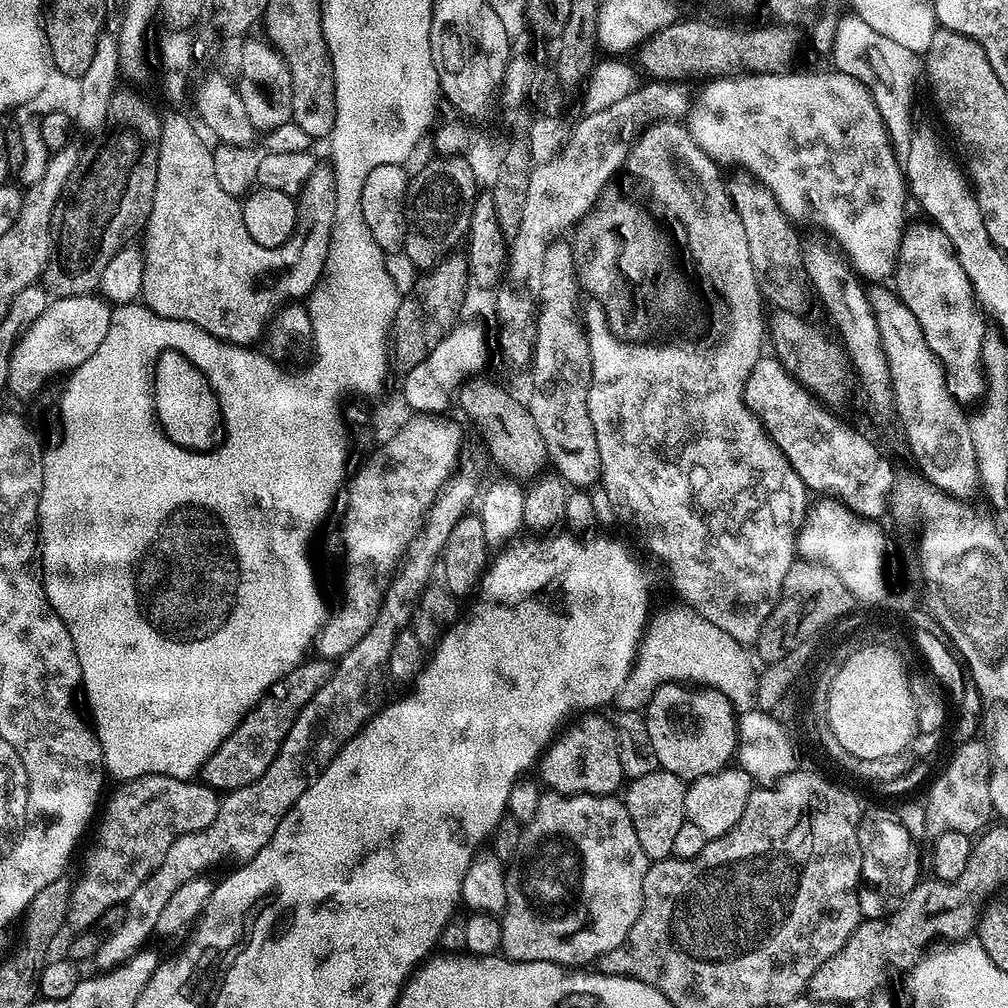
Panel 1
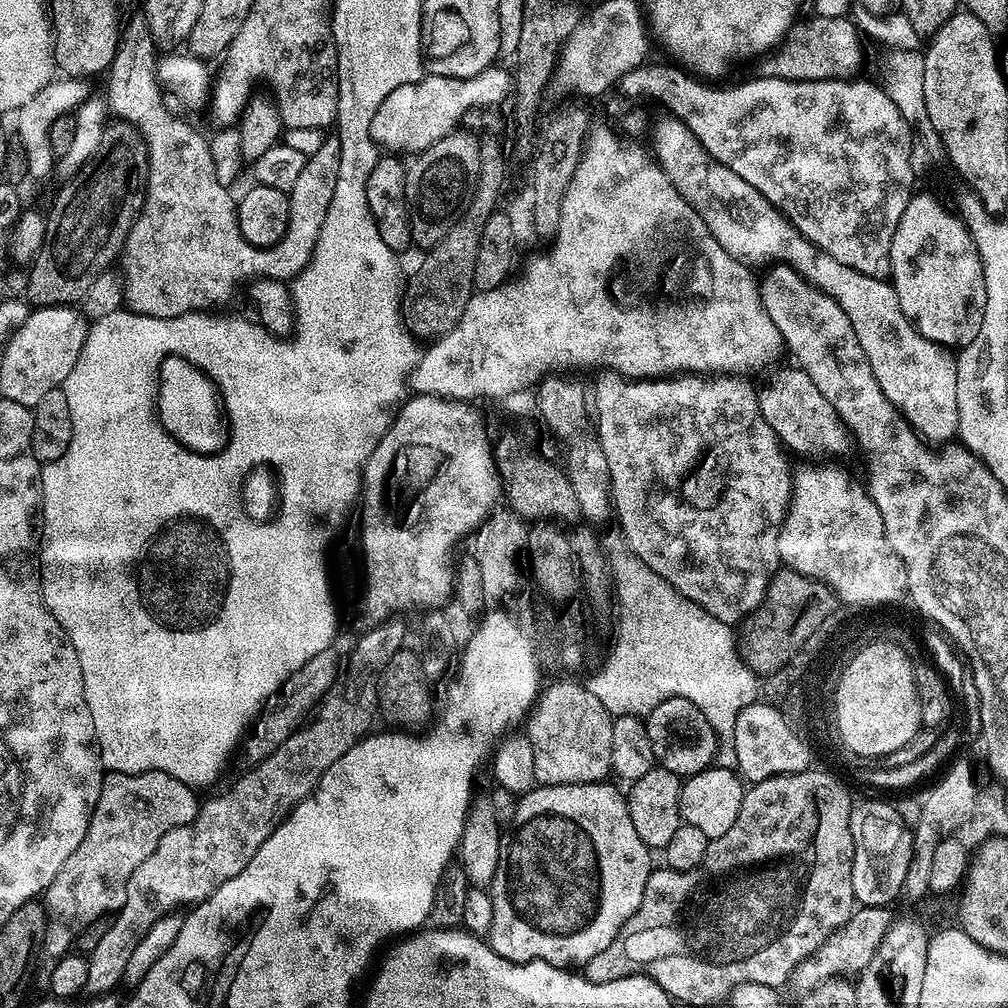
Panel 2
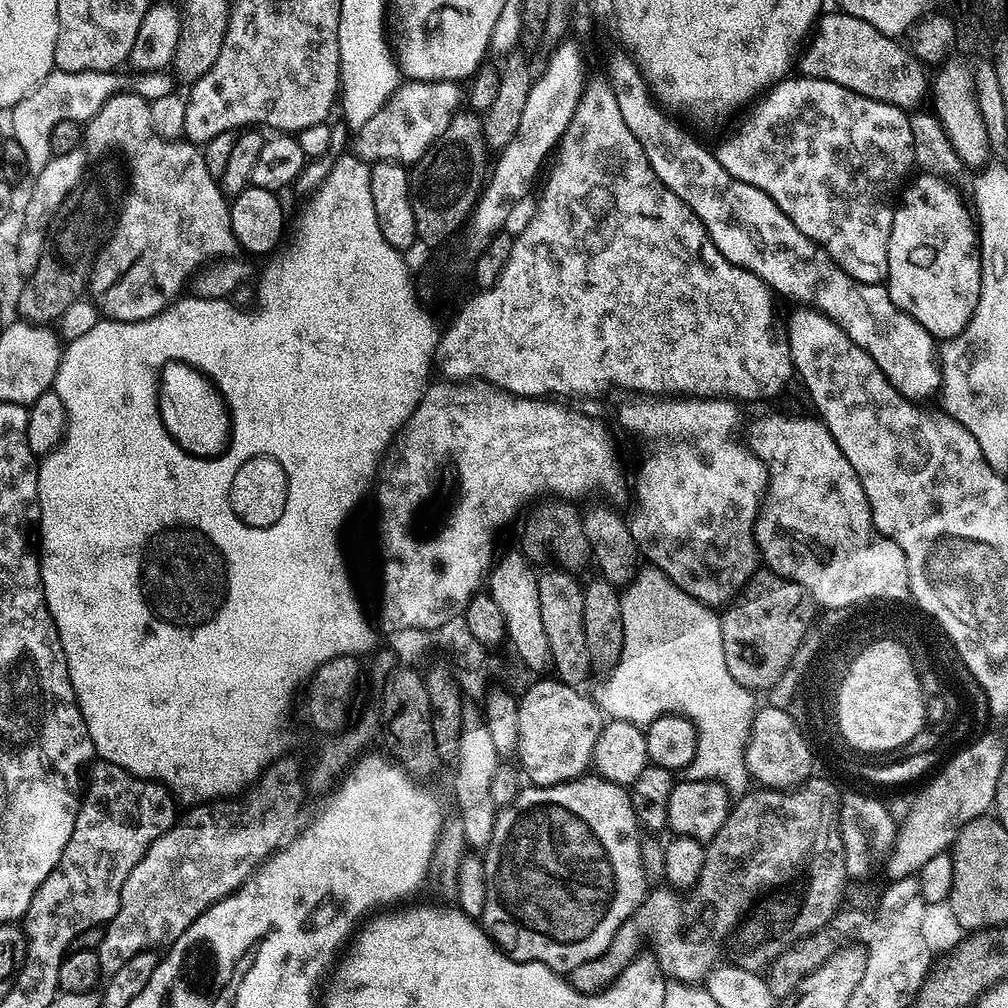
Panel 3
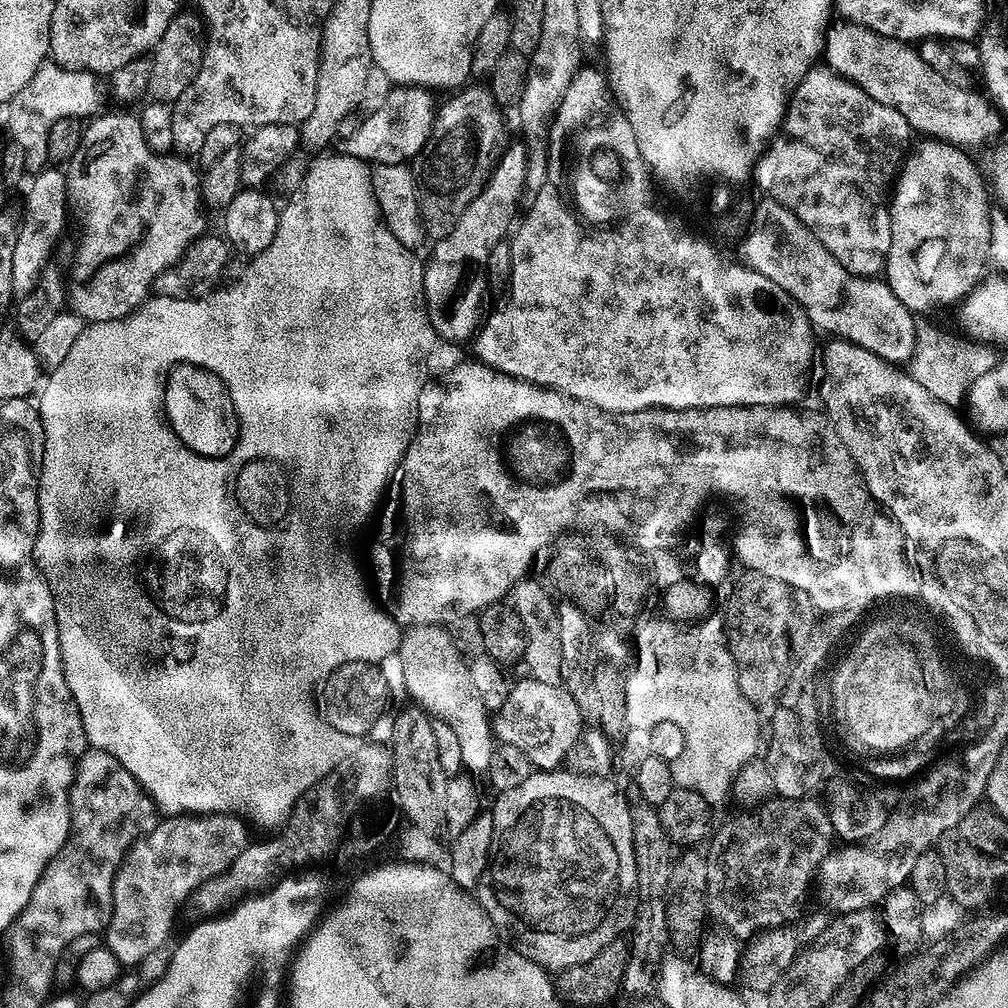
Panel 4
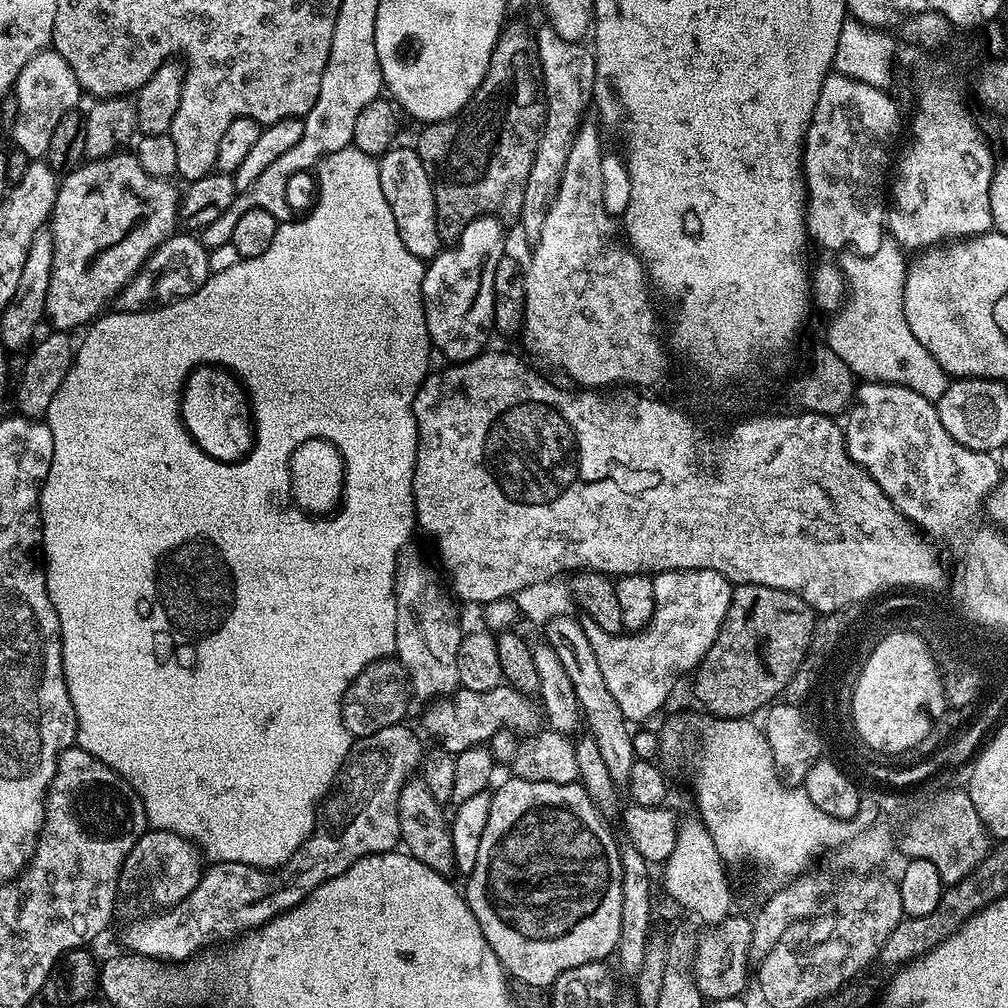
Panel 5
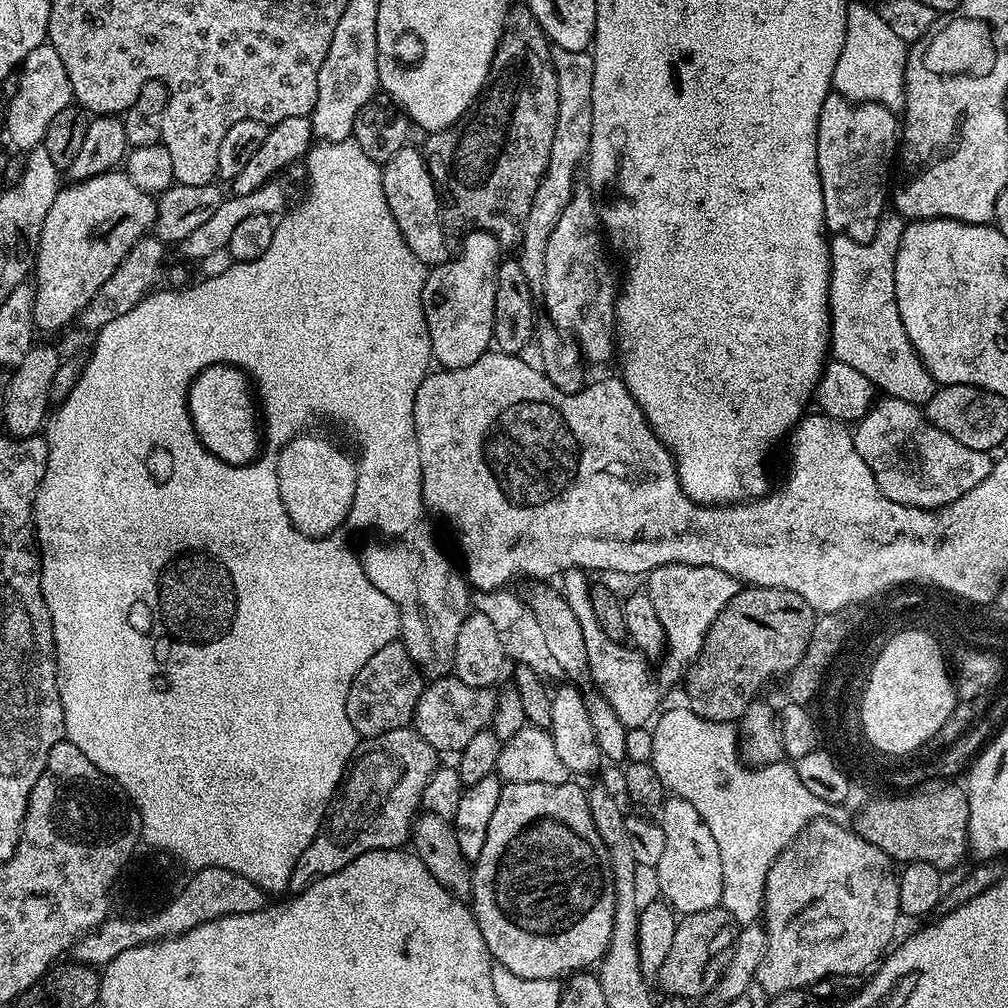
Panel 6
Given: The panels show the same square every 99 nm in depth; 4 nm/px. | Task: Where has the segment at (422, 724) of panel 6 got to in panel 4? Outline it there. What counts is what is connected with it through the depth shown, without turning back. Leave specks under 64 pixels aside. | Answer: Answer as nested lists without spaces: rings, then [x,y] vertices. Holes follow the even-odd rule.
[[[523,678],[511,685],[506,702],[494,712],[491,721],[495,739],[501,744],[518,746],[536,770],[554,770],[580,736],[582,719],[574,698],[563,687]]]

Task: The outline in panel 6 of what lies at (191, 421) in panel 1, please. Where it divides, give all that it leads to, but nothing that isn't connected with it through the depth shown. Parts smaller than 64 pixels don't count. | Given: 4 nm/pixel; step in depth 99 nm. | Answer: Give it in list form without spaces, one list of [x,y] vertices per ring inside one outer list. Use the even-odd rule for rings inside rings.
[[[212,364],[209,368],[201,370],[187,385],[188,413],[192,419],[194,430],[204,444],[207,452],[214,453],[219,460],[228,464],[250,464],[257,459],[256,447],[262,444],[262,436],[256,433],[256,408],[252,405],[252,392],[248,389],[248,380],[237,365]]]

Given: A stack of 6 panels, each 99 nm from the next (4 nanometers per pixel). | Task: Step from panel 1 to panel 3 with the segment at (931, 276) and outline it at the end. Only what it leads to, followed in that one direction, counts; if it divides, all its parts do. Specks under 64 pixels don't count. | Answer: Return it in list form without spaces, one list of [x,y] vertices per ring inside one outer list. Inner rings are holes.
[[[920,174],[914,180],[903,189],[895,205],[886,287],[896,308],[910,314],[910,318],[918,321],[937,341],[948,342],[953,336],[959,336],[960,331],[972,321],[980,301],[980,285],[976,282],[924,284],[924,276],[949,276],[952,280],[975,277],[980,270],[978,225],[973,209],[966,200],[964,205],[951,179],[943,175]]]

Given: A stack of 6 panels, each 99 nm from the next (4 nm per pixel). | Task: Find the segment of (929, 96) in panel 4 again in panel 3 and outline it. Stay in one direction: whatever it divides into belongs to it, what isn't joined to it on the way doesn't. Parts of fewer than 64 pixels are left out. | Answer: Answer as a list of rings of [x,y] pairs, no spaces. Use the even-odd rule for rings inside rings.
[[[839,10],[825,11],[821,15],[802,55],[798,60],[798,68],[803,75],[813,76],[816,80],[838,82],[838,86],[846,86],[846,90],[854,90],[866,98],[874,98],[878,102],[893,104],[905,110],[919,109],[920,103],[926,100],[930,88],[929,77],[924,77],[925,65],[921,64],[899,39],[882,34],[882,30],[874,30],[870,22],[862,22],[862,18],[854,18]]]

